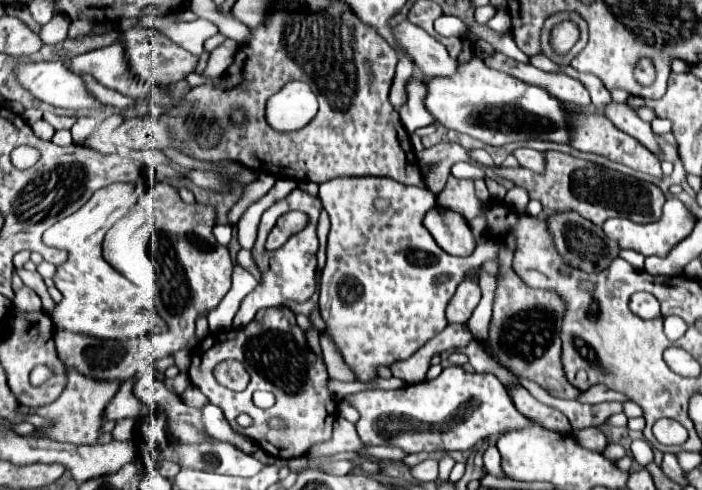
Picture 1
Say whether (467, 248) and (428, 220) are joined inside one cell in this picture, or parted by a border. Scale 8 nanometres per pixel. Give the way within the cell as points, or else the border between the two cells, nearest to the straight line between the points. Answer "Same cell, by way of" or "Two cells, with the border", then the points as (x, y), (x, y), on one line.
Same cell, by way of (467, 244), (451, 248)

